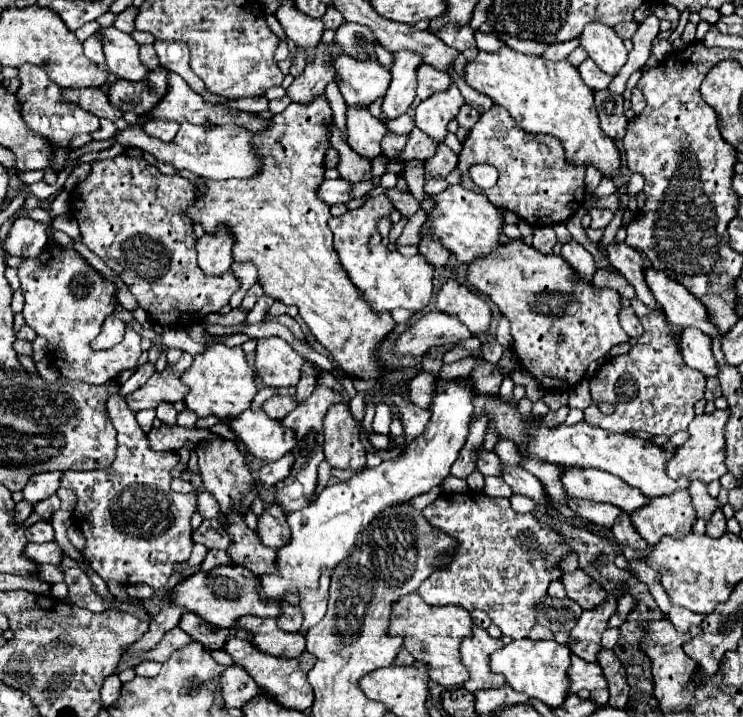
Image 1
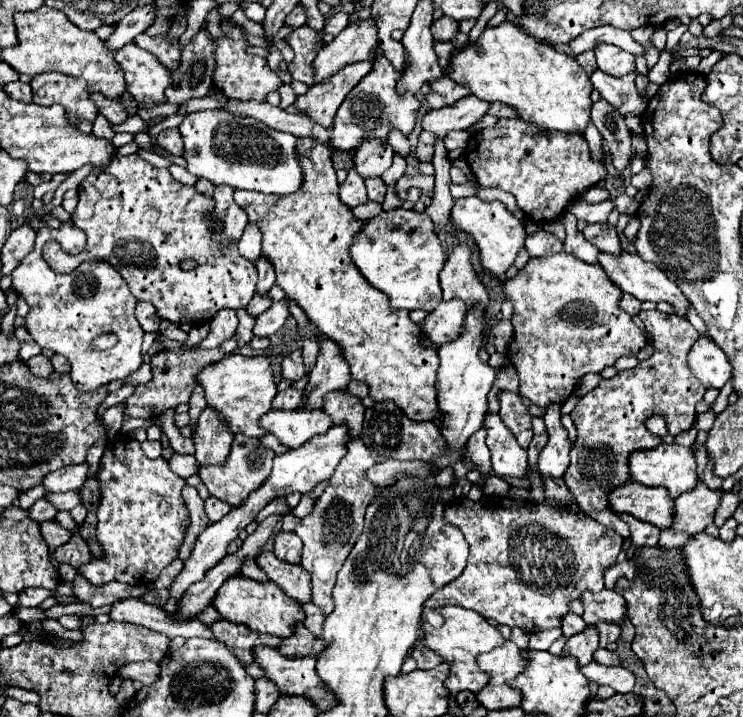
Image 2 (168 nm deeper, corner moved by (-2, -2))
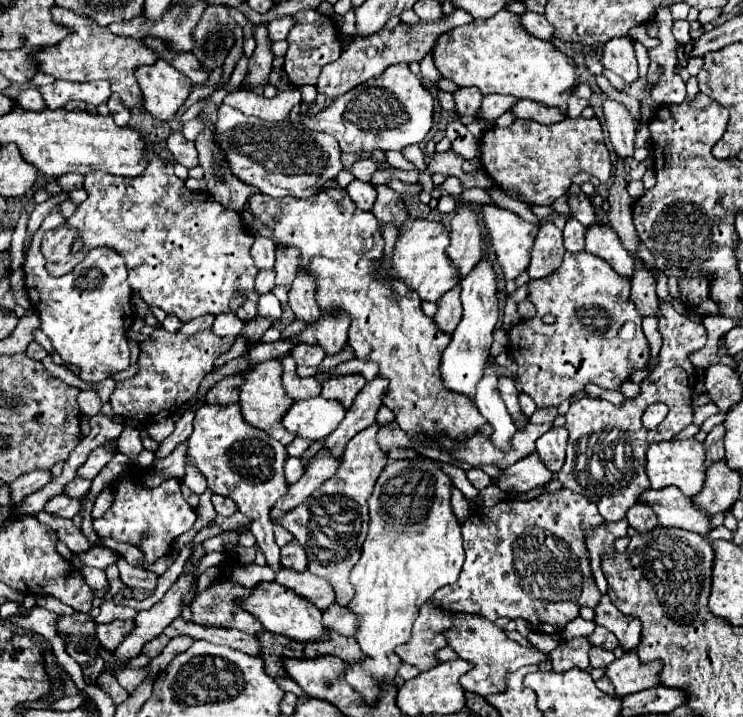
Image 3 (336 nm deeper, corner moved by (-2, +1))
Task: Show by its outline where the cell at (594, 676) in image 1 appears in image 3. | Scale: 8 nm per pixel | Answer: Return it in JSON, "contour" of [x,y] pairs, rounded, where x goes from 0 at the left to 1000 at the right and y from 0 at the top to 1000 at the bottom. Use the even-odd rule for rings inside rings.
{"contour":[[[856,908],[840,911],[840,916],[829,919],[826,925],[818,927],[816,941],[829,958],[829,969],[843,972],[875,958],[883,958],[886,939],[891,936],[891,922],[878,922],[878,925],[861,925]]]}

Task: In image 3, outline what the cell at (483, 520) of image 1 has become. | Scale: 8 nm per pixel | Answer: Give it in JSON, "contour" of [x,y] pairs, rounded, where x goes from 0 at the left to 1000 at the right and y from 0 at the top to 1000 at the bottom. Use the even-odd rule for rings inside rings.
{"contour":[[[754,682],[746,688],[732,685],[727,693],[713,699],[684,696],[665,707],[643,710],[622,732],[627,768],[622,799],[611,816],[590,821],[581,838],[611,855],[651,858],[657,866],[668,866],[673,861],[708,863],[716,877],[727,883],[754,883],[770,863],[781,858],[783,847],[802,849],[808,841],[810,827],[805,824],[797,805],[791,766],[786,760],[786,741],[805,735],[810,727],[813,724],[805,715],[805,707],[791,693],[770,688],[767,682]]]}

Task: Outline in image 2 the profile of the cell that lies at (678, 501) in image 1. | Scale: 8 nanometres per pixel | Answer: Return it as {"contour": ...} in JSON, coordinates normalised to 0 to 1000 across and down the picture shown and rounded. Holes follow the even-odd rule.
{"contour":[[[939,672],[934,683],[907,695],[907,728],[899,736],[902,742],[923,742],[929,748],[948,742],[961,725],[961,714],[969,703],[972,683],[956,683],[948,672]]]}

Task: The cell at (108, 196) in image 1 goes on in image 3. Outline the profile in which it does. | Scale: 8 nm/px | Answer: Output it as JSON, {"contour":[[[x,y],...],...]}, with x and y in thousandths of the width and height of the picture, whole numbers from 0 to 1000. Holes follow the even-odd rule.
{"contour":[[[202,213],[202,230],[186,247],[153,247],[148,241],[118,241],[113,252],[118,278],[105,286],[105,294],[89,305],[86,314],[65,322],[57,336],[57,356],[62,358],[62,375],[70,386],[94,381],[121,347],[151,344],[172,370],[172,395],[202,428],[215,428],[223,437],[237,439],[245,450],[253,450],[269,439],[310,437],[310,417],[318,409],[331,411],[331,423],[320,431],[320,445],[342,445],[347,431],[347,409],[342,406],[345,370],[336,356],[342,331],[328,317],[323,297],[293,286],[280,269],[261,269],[234,244],[234,230]],[[102,333],[110,333],[110,347],[97,350]]]}

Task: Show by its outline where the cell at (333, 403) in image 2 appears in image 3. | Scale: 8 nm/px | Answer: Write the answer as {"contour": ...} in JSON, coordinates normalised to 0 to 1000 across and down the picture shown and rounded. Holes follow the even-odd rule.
{"contour":[[[485,520],[450,523],[433,534],[433,554],[455,556],[468,570],[490,537],[493,537],[493,529]]]}

